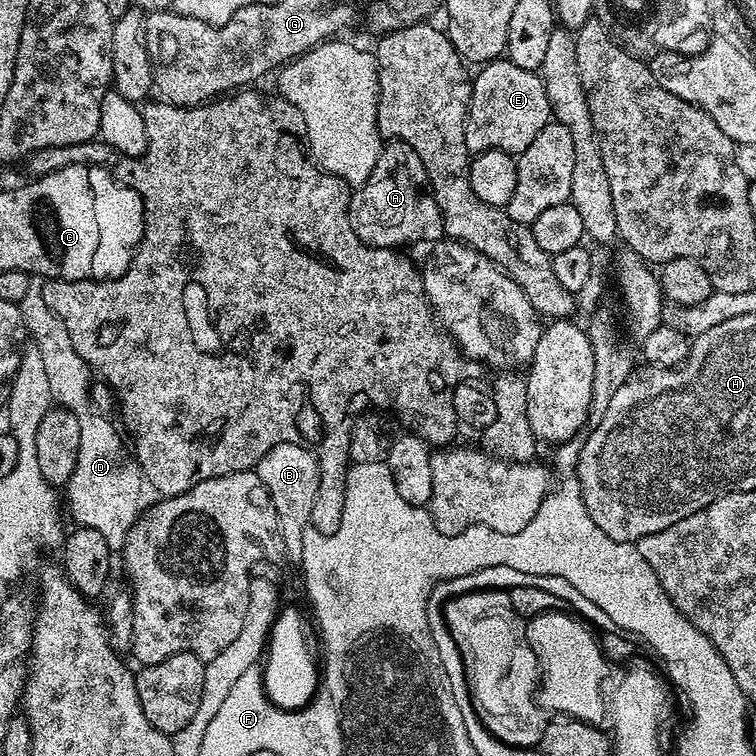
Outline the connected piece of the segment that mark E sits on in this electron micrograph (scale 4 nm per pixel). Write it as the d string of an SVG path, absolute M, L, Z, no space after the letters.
M497 58L481 67L472 80L472 97L466 118L466 150L481 152L525 152L553 119L546 86L536 72L522 70L507 58Z

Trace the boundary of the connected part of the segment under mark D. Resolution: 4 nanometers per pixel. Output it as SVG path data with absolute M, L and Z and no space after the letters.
M34 282L30 290L26 290L26 298L22 298L19 304L20 316L24 320L24 332L38 346L53 401L59 402L78 417L80 445L74 472L70 474L66 485L68 508L79 527L98 530L98 534L106 538L109 549L120 550L124 547L129 529L136 524L142 511L140 466L130 458L129 453L128 456L124 453L125 441L118 428L116 433L115 426L104 416L88 416L88 383L94 380L93 373L88 363L74 350L66 322L62 322L62 318L58 318L58 314L46 306L40 289L41 285Z

